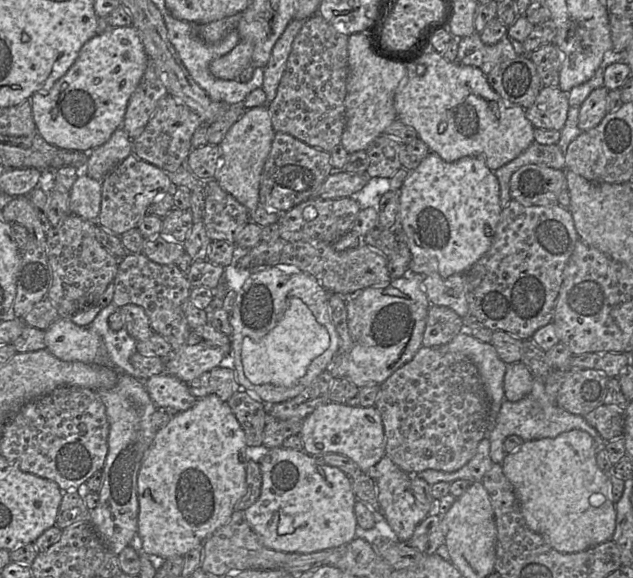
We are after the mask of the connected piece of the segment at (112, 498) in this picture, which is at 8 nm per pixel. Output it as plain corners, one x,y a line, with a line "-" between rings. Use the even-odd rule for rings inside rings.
119,372
118,382
112,389
97,392
106,406
109,436
99,504
90,510
90,521
108,550
118,555
138,535
138,474
158,430
152,420
158,407
143,382
126,373

